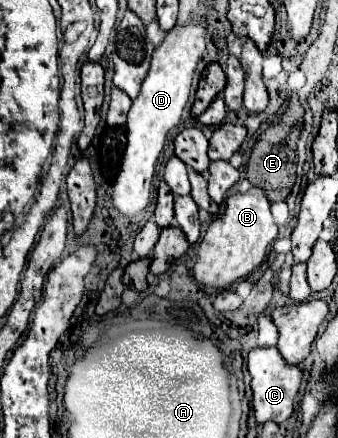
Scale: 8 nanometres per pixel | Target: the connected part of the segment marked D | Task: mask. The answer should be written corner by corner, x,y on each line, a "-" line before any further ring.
201,21
201,23
187,23
173,27
167,33
163,45
153,53
151,69
143,81
141,93
133,101
127,113
127,125
125,125
127,145
111,193
113,207
125,217
141,213
149,203
155,163
163,151
169,129
173,129
181,119
183,107
189,99
191,79
203,51
205,51
205,23

